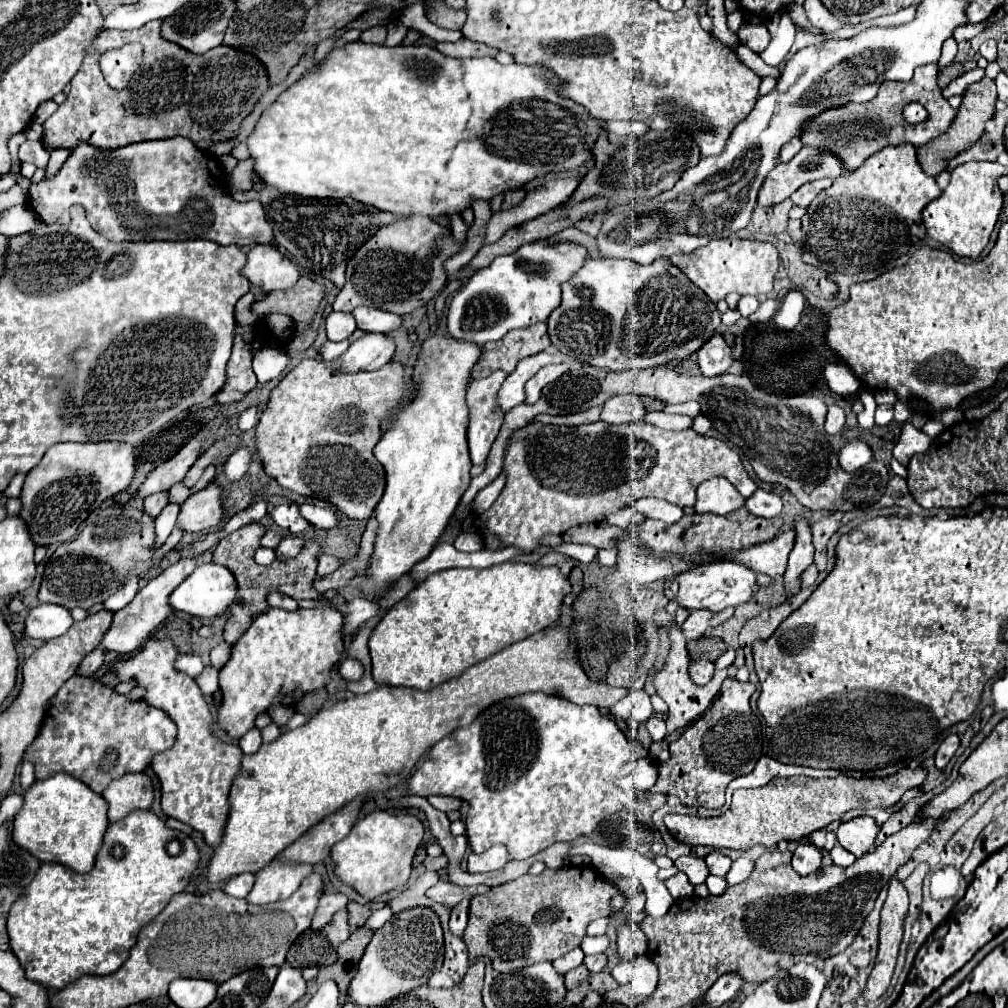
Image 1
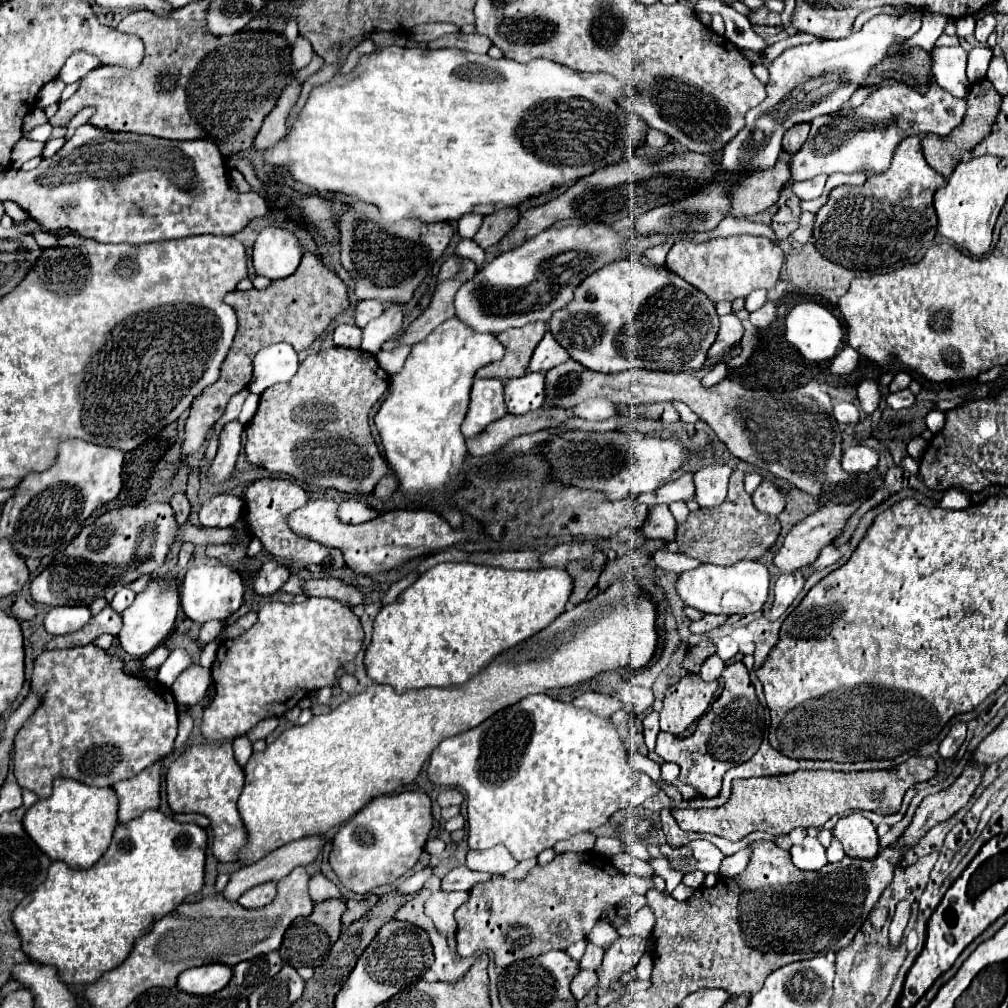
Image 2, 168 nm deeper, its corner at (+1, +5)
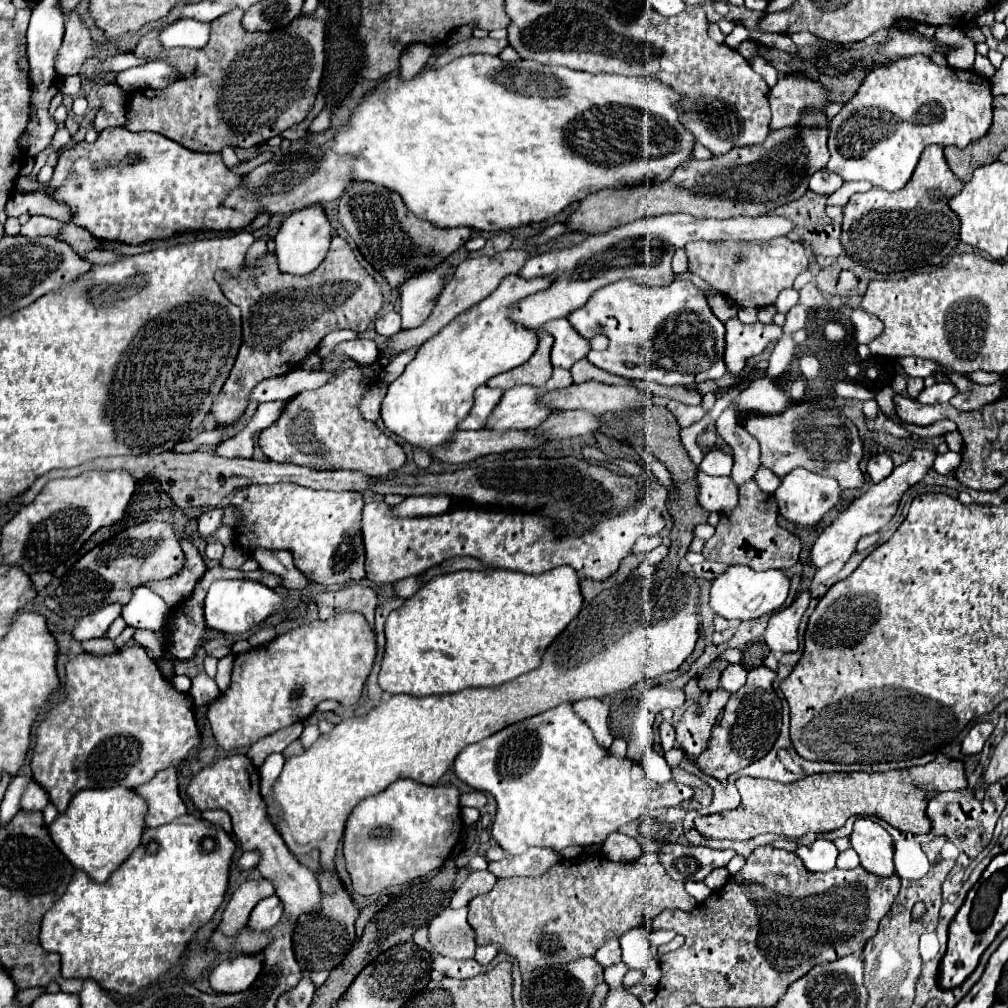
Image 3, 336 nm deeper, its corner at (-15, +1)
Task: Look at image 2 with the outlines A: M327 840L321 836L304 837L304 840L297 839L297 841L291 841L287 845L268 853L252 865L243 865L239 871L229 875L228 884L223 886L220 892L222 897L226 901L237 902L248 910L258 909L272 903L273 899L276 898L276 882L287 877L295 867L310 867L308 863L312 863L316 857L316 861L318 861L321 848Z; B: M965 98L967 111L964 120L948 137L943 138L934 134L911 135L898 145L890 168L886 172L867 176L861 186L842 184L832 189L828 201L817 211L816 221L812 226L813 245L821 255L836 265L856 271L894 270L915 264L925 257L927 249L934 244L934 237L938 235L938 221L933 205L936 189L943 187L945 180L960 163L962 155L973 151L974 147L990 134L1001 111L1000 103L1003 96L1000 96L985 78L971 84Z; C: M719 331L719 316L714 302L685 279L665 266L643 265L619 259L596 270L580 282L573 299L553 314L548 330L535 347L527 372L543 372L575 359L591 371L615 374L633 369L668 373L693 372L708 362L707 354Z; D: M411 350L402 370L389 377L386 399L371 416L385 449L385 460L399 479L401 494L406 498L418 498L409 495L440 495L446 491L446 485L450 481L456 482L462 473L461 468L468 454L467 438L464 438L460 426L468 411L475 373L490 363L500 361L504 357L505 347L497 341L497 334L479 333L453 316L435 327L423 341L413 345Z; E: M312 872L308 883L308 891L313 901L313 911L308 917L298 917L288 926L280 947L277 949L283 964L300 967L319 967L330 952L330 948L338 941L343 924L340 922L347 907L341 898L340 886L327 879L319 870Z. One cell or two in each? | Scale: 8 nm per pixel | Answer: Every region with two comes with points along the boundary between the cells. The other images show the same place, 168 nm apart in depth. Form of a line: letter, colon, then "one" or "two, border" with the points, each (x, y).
A: two, border (275, 882), (263, 882), (252, 886), (237, 899), (237, 902)
B: two, border (921, 136), (920, 145), (923, 157), (945, 179)
C: two, border (548, 330), (559, 344), (571, 358)
D: one
E: two, border (340, 898), (328, 898), (313, 904)

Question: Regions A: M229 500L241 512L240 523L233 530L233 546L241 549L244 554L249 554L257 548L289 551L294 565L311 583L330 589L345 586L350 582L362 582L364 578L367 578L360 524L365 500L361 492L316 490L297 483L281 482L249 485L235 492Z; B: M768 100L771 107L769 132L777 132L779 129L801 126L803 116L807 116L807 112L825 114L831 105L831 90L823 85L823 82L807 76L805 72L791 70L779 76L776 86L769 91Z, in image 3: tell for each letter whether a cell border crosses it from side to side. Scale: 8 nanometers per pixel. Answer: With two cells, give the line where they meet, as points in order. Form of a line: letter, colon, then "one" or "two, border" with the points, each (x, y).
A: one
B: one

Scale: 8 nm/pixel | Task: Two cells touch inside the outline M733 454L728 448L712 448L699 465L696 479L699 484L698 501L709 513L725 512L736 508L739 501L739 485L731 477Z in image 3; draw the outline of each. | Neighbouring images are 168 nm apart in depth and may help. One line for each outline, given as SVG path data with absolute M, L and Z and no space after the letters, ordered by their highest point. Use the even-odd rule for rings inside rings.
M712 448L707 451L700 462L699 468L710 476L731 476L734 466L733 454L728 448Z
M699 469L696 479L699 484L698 501L706 511L721 514L736 508L739 501L739 485L731 476L710 476Z

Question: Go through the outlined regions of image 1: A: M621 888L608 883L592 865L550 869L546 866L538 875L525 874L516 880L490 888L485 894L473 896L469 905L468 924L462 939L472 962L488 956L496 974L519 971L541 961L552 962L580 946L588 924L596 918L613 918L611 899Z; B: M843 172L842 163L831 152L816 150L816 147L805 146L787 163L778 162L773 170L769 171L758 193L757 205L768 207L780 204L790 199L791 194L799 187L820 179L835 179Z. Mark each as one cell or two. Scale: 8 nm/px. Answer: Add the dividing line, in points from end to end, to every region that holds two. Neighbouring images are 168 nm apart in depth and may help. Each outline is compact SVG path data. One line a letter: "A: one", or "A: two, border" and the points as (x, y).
A: one
B: one

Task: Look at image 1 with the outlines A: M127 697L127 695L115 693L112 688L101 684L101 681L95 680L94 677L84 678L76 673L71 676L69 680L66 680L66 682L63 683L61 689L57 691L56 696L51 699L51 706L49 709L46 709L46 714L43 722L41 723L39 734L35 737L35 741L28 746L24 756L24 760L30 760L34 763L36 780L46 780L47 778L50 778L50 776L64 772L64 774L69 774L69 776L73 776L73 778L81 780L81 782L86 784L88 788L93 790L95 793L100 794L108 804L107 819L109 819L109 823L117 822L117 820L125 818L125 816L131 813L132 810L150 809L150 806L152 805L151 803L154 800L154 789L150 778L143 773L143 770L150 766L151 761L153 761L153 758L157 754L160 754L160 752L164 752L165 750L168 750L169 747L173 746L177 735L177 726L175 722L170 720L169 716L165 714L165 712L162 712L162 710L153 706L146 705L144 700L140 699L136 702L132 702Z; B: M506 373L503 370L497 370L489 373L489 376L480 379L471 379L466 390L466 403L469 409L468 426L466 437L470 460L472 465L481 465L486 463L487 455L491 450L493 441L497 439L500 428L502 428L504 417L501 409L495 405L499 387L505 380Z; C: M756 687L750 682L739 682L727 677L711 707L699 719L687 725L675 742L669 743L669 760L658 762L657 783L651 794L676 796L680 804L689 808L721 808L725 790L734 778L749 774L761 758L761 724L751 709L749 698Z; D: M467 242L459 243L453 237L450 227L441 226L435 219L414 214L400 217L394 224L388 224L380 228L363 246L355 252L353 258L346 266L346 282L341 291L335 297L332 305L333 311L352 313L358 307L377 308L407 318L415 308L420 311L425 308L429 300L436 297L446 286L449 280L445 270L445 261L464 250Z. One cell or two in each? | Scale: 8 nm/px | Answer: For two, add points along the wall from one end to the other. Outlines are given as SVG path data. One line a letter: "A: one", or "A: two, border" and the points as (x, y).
A: two, border (142, 773), (129, 772), (116, 777), (100, 794)
B: one
C: one
D: one

